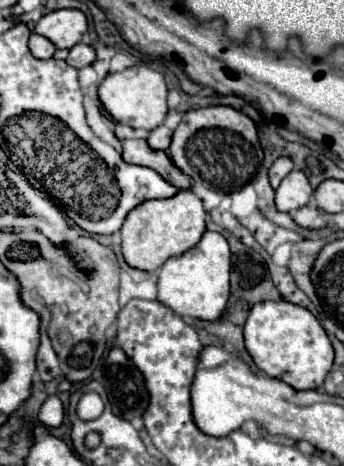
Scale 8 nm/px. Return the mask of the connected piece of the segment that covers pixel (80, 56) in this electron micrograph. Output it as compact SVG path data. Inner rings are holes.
M79 43L75 45L71 51L69 51L69 57L67 57L67 63L75 69L81 69L81 67L87 67L95 61L95 49L91 45L85 45L85 43Z

